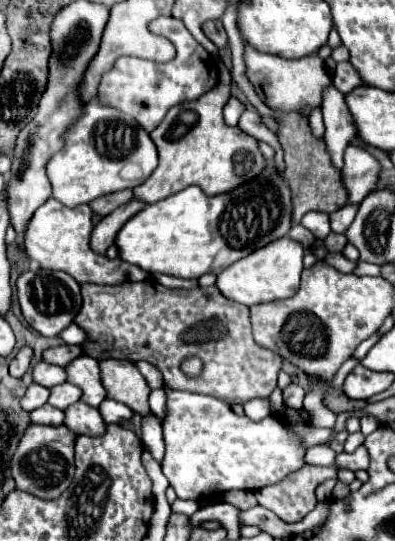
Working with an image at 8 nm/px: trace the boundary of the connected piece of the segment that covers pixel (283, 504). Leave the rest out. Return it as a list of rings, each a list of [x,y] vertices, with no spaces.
[[[309,466],[289,474],[281,484],[254,491],[259,505],[271,510],[287,523],[307,516],[315,504],[315,488],[329,478],[337,478],[337,470],[329,466]]]

